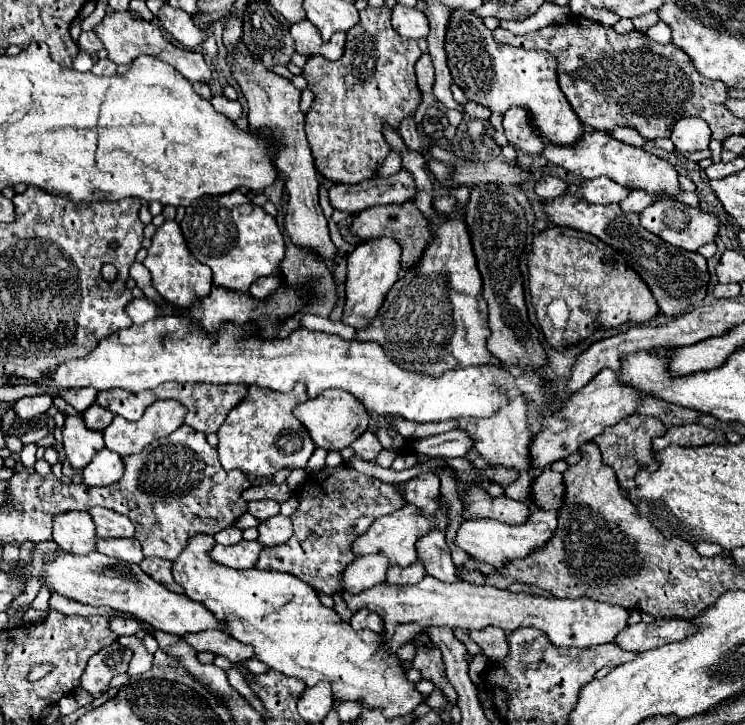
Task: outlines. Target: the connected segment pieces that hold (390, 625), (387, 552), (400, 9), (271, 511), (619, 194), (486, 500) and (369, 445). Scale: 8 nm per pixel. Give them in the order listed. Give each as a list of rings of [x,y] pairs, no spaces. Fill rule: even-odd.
[[[424,576],[418,584],[378,584],[360,594],[342,592],[342,600],[352,612],[368,608],[384,620],[384,642],[390,654],[396,654],[400,646],[414,640],[418,632],[428,626],[448,626],[464,630],[482,630],[486,626],[496,626],[512,632],[522,626],[538,628],[554,646],[576,646],[588,648],[614,640],[614,636],[628,626],[630,610],[598,602],[592,598],[558,600],[554,596],[538,594],[514,594],[510,590],[498,590],[494,586],[476,586],[470,582],[440,582],[434,576]]]
[[[438,498],[438,510],[432,518],[424,516],[414,504],[404,504],[404,508],[392,512],[392,514],[386,514],[378,520],[374,520],[374,524],[366,530],[366,534],[362,534],[356,542],[354,542],[354,552],[356,556],[366,556],[366,554],[384,554],[390,564],[398,564],[398,566],[410,566],[418,556],[416,556],[416,542],[420,536],[426,536],[430,530],[442,530],[446,532],[448,528],[448,508],[446,508],[446,502]]]
[[[396,4],[392,8],[392,28],[400,36],[410,36],[414,40],[426,38],[428,30],[430,30],[428,20],[420,10],[408,8],[408,6],[402,6],[402,4]]]
[[[256,500],[256,502],[248,502],[248,512],[258,520],[268,520],[280,514],[280,504],[276,500]]]
[[[594,178],[582,182],[582,198],[586,198],[590,204],[612,204],[620,202],[630,194],[628,186],[616,184],[610,178]]]
[[[470,486],[464,494],[464,518],[494,518],[508,524],[518,524],[530,514],[528,506],[508,496],[492,498],[486,490]]]
[[[366,430],[366,432],[352,444],[352,448],[356,450],[356,456],[362,458],[362,460],[374,460],[374,458],[380,454],[380,450],[382,450],[378,438],[376,438],[374,432],[370,432],[370,430]]]

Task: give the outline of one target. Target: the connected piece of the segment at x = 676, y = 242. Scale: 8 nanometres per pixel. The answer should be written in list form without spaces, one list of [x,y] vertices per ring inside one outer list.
[[[656,200],[652,206],[640,212],[640,224],[666,240],[672,246],[678,246],[688,252],[698,252],[700,246],[710,244],[718,236],[718,218],[710,212],[704,212],[702,208],[692,208],[676,200]]]

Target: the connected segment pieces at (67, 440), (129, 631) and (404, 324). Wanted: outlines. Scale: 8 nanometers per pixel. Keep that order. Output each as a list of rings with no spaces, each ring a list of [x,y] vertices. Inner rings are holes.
[[[64,416],[62,436],[64,452],[74,468],[84,468],[92,460],[94,452],[104,446],[102,432],[90,430],[82,416]]]
[[[112,618],[110,628],[116,636],[132,636],[138,632],[138,628],[142,630],[142,626],[132,618]]]
[[[450,192],[434,196],[434,212],[440,222],[428,220],[432,240],[424,248],[422,258],[414,268],[404,270],[370,324],[356,330],[356,340],[378,342],[400,368],[434,378],[444,374],[446,368],[500,364],[486,348],[490,328],[482,296],[482,276],[476,266],[464,214],[454,204],[456,198]]]

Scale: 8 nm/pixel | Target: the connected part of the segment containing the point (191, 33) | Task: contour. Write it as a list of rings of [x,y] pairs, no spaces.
[[[164,4],[156,18],[168,34],[172,34],[182,46],[186,46],[190,50],[200,46],[206,40],[206,32],[202,28],[198,28],[194,24],[194,18],[180,8],[172,8],[172,6]]]

